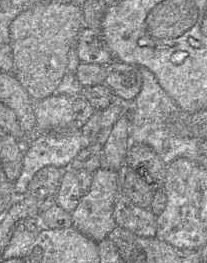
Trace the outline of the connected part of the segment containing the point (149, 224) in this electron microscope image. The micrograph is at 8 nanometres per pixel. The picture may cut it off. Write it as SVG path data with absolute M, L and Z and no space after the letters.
M122 189L116 195L114 218L117 226L125 228L139 237L156 237L157 216L150 208L136 206Z

